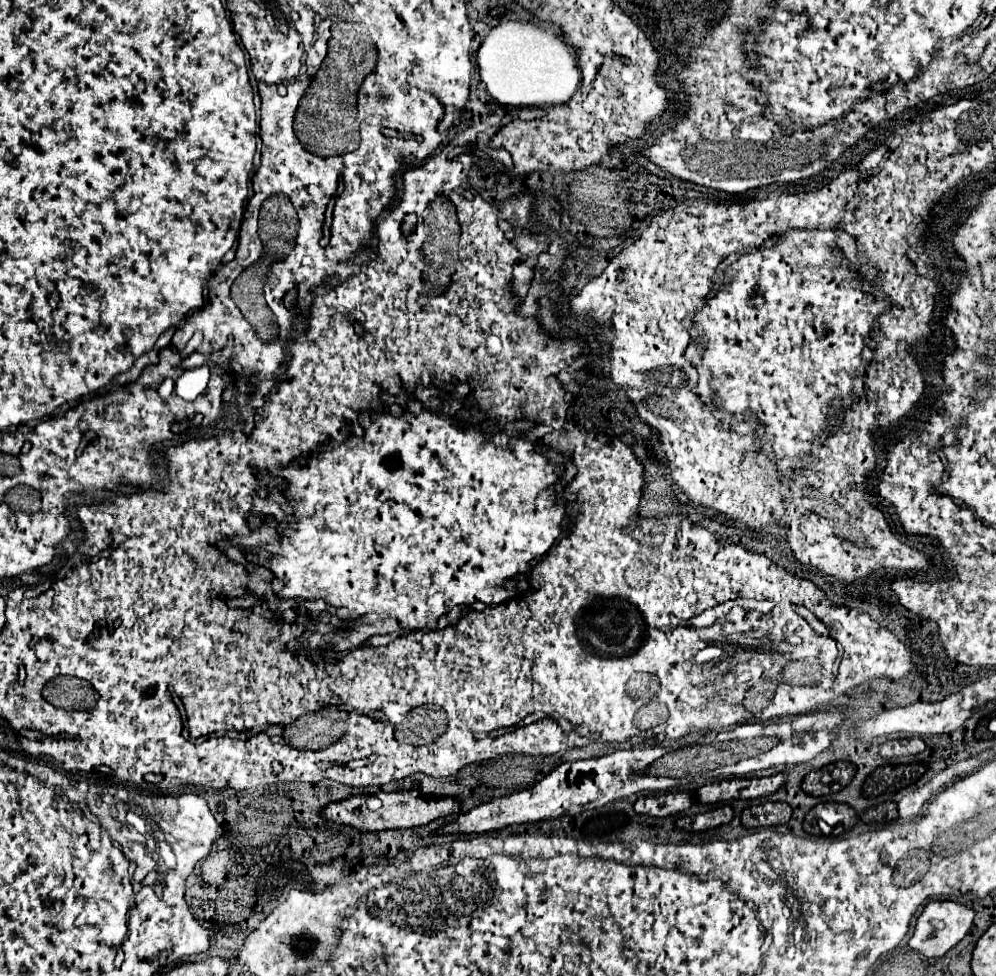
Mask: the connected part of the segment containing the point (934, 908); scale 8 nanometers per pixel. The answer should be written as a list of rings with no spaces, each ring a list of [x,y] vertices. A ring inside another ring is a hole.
[[[931,901],[917,917],[909,949],[925,957],[943,957],[971,929],[975,913],[953,901]]]

